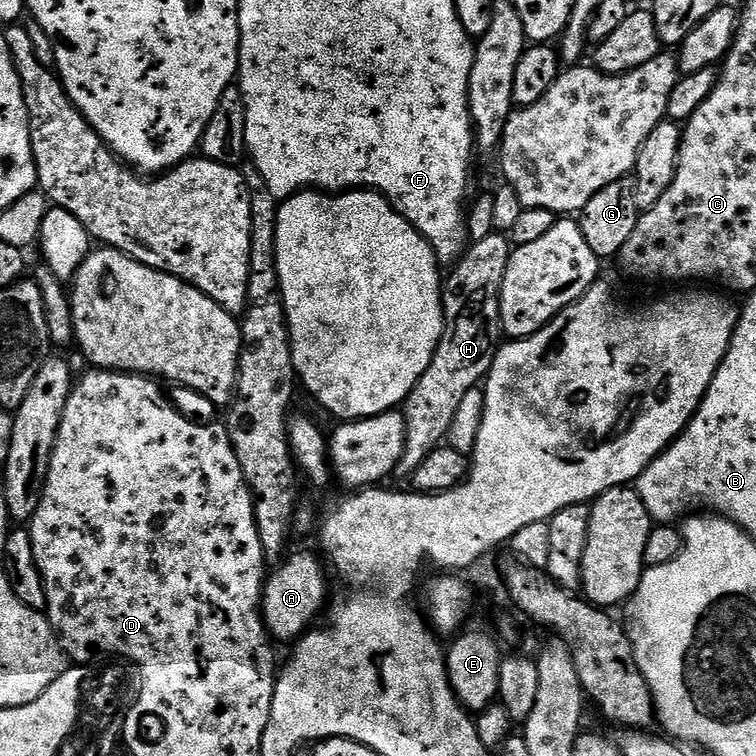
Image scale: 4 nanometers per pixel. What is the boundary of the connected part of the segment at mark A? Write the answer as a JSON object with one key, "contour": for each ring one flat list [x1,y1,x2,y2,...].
{"contour":[[304,552,301,556,289,555,275,569,276,572,264,581,264,627,273,641,289,640,295,642,317,623,320,611,324,608,324,599,328,596,328,580,324,577,325,565,319,555,311,556]]}

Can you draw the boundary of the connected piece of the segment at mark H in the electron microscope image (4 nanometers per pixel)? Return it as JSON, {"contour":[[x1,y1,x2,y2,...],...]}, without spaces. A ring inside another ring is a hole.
{"contour":[[493,234,475,241,465,252,463,258,458,261,455,268,447,273,446,279,442,284,442,295,444,298,444,329,442,330,442,338,438,342,438,346,434,350,434,358,430,362,430,366,426,366,426,374,422,374,422,378,418,378,418,382,414,386,414,390,410,390,410,394,404,399,402,411,404,421,406,422,406,446,404,453,400,459,399,475,404,475,404,478,411,477,414,470,418,470,418,466,422,466,422,462,426,462,426,454,434,454,434,450,441,447,448,439,448,431,454,422,454,414,458,414,458,406,462,403,462,398,466,398,466,393,470,389,477,387,487,377,488,371,492,368,492,363,496,357,496,353,502,347,502,329,500,327,500,291,502,290,502,282,506,274,506,266,508,259,512,257,513,245,510,243,509,237,504,234]]}

